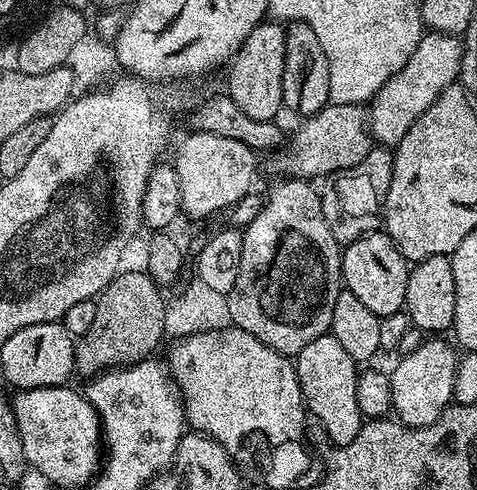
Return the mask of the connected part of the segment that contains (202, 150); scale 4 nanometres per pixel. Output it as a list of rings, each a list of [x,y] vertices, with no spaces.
[[[189,132],[189,137],[180,145],[176,153],[174,168],[178,175],[178,187],[180,188],[180,207],[185,214],[192,217],[211,218],[217,213],[223,213],[238,203],[245,195],[253,192],[252,180],[256,177],[257,154],[246,143],[238,143],[238,139],[226,139],[222,135],[213,133]]]

